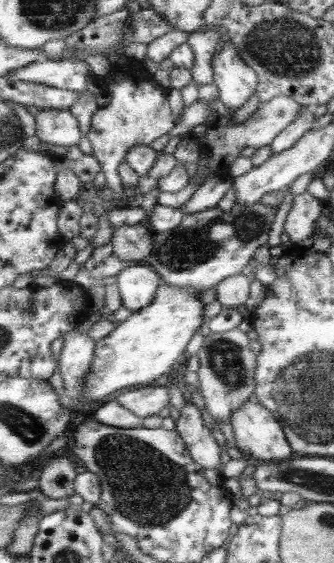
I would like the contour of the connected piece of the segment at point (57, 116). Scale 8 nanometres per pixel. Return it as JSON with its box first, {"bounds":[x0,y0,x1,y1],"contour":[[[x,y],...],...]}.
{"bounds":[37,110,82,146],"contour":[[[41,110],[37,116],[38,139],[55,146],[78,146],[82,140],[79,119],[69,110]]]}

